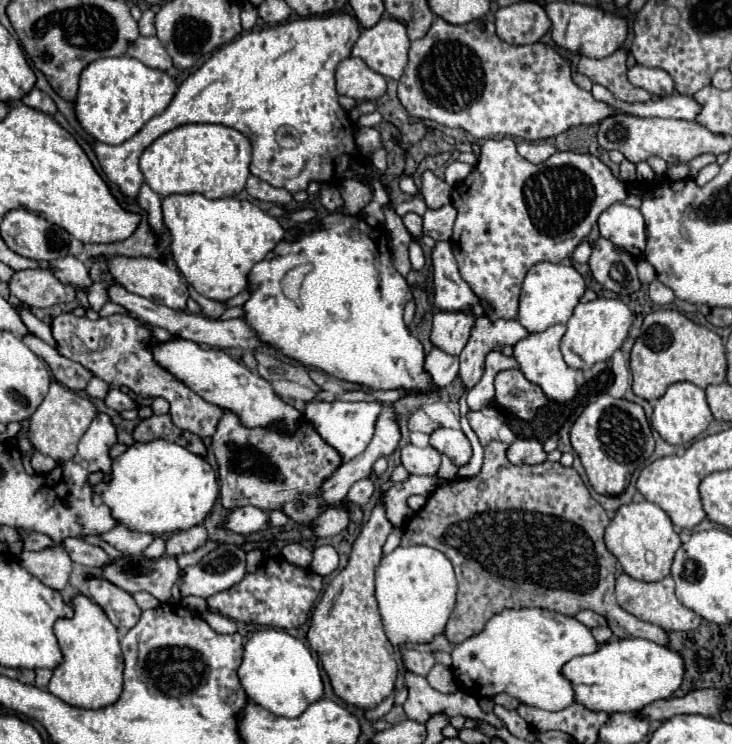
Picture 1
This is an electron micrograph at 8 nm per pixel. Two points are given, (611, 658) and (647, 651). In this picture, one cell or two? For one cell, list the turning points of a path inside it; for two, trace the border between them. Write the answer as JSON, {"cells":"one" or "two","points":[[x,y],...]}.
{"cells":"one","points":[[622,651]]}

